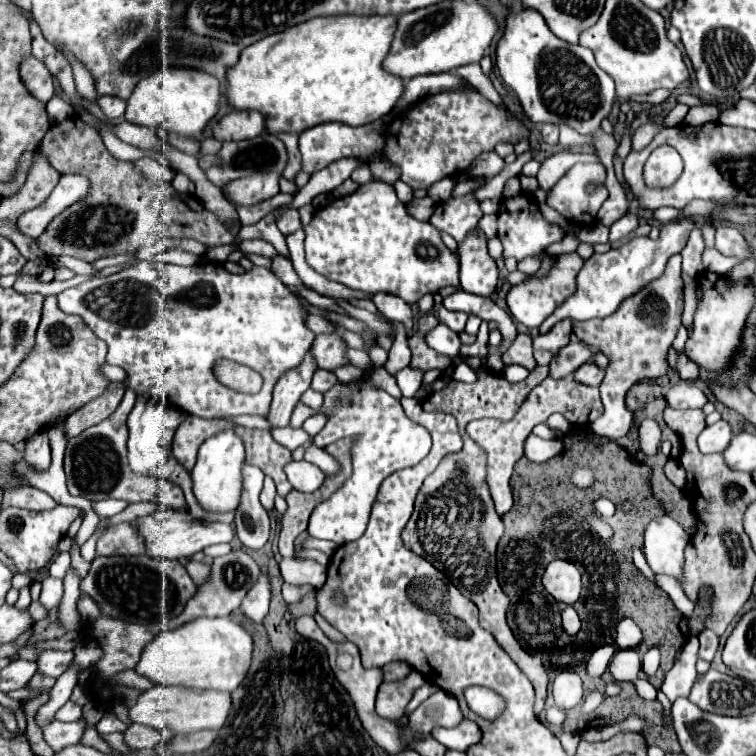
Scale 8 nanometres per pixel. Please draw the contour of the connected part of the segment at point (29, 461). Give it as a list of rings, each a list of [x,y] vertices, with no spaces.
[[[36,433],[36,437],[26,441],[24,461],[34,471],[46,471],[50,467],[50,441],[48,433]]]

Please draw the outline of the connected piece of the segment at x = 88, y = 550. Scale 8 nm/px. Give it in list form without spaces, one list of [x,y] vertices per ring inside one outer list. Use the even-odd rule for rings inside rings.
[[[100,528],[98,531],[94,532],[94,534],[82,545],[82,549],[80,549],[80,555],[82,555],[82,559],[84,561],[88,561],[88,563],[92,563],[94,561],[94,557],[96,557],[96,541],[98,537],[108,528]]]

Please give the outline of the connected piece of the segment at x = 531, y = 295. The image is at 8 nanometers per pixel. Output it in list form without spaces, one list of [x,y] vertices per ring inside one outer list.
[[[578,253],[556,255],[556,261],[554,261],[552,269],[544,277],[528,277],[522,283],[510,287],[510,291],[506,295],[506,303],[508,303],[508,309],[510,309],[512,317],[518,323],[526,325],[528,329],[540,327],[542,321],[548,315],[552,315],[554,309],[566,301],[566,297],[570,297],[576,291],[576,273],[580,271],[580,265],[584,265],[584,261]]]

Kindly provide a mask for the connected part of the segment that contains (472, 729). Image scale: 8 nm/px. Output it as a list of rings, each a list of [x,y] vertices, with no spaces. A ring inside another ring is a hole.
[[[462,719],[460,725],[452,727],[452,729],[436,727],[436,729],[432,729],[431,734],[444,747],[456,749],[456,751],[466,751],[470,745],[478,743],[480,737],[482,737],[480,727],[474,721],[470,721],[470,719]]]

